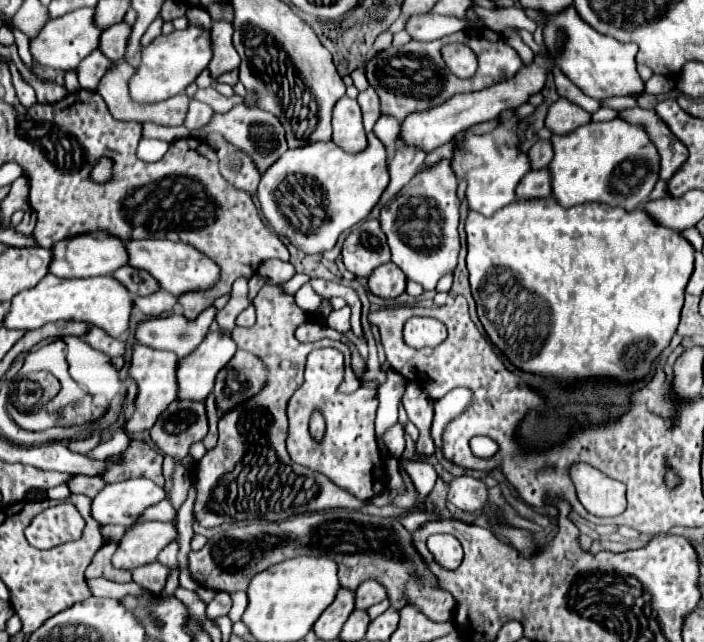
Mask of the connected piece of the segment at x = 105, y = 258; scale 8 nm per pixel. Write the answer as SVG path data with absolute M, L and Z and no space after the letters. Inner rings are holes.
M88 232L74 238L66 238L64 242L56 242L56 246L50 248L50 252L52 252L52 260L48 272L62 278L104 276L104 274L112 274L118 266L126 264L126 250L122 246L122 240L108 232Z

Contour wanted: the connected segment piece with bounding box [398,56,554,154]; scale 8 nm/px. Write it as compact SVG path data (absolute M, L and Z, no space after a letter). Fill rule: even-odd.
M536 56L534 64L524 66L512 80L498 82L496 86L488 86L488 88L472 92L472 94L454 94L452 98L448 98L448 102L442 102L440 106L434 106L432 110L424 110L420 114L408 114L408 118L404 118L404 122L400 124L398 140L408 146L420 146L420 150L424 150L424 154L430 154L432 150L450 142L458 132L462 132L474 124L494 120L500 112L504 112L508 108L518 108L520 104L524 104L530 94L542 90L544 82L546 82L546 72L552 68L552 64L554 64L552 58L544 60L542 56Z

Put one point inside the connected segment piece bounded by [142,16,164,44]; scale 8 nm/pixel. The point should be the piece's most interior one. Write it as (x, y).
(155, 28)

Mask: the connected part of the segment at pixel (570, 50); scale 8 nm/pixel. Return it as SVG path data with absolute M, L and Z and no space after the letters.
M574 6L562 10L560 14L544 14L544 46L552 50L558 40L560 28L564 30L564 50L560 50L560 58L556 58L556 66L588 96L596 100L604 100L608 96L628 96L644 90L644 82L636 72L634 56L638 52L636 44L622 44L614 38L602 36L576 14Z

